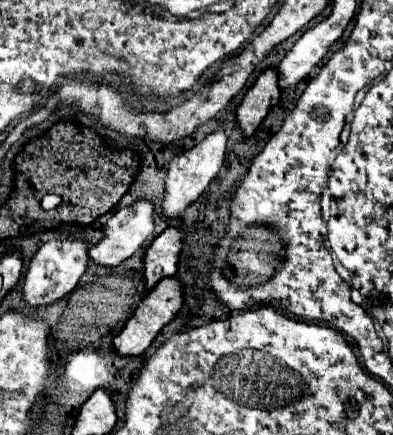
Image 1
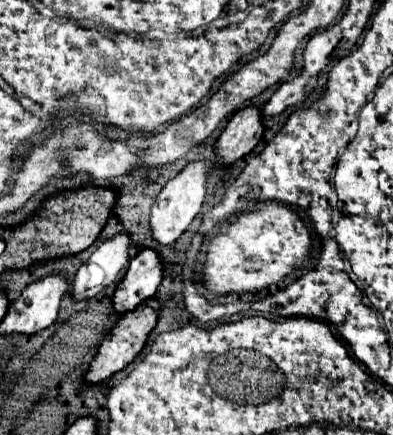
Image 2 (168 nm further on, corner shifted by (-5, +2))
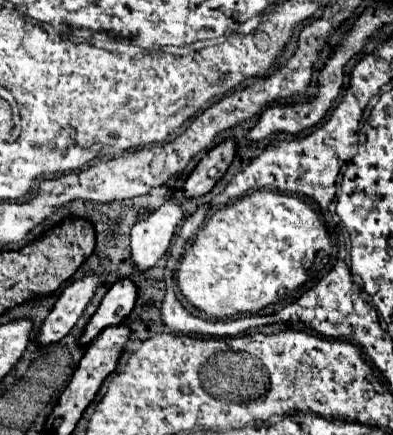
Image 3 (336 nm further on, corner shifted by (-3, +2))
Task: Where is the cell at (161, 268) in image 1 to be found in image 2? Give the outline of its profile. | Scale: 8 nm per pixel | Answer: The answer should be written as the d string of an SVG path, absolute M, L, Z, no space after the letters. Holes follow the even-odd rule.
M142 248L136 258L130 260L124 280L118 284L114 294L116 312L134 310L144 300L152 298L164 280L164 262L160 252Z

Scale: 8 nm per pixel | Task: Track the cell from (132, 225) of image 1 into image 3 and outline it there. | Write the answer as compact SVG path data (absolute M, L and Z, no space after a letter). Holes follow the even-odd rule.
M90 274L78 282L72 282L68 288L62 290L56 306L52 308L52 312L48 314L48 318L44 320L44 324L36 336L36 344L40 348L60 342L72 330L72 326L80 318L82 310L94 296L96 286L98 286L98 278Z

